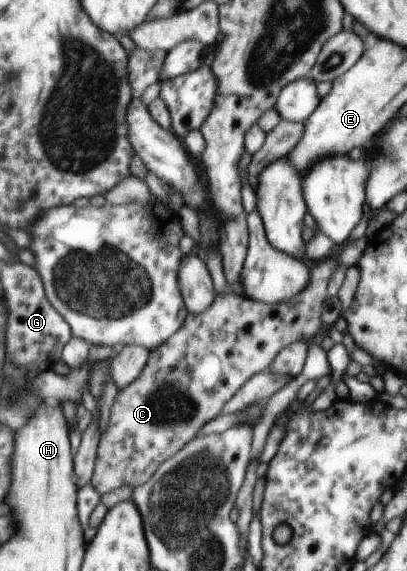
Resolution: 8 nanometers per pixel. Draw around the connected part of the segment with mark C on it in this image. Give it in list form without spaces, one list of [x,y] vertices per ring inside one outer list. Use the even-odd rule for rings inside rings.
[[[331,258],[317,261],[310,269],[309,285],[288,302],[262,304],[260,301],[234,296],[227,291],[223,295],[217,295],[201,315],[187,314],[185,323],[178,332],[162,346],[150,352],[147,367],[141,376],[127,389],[118,392],[110,408],[106,431],[100,438],[92,486],[103,495],[123,486],[130,486],[135,490],[147,484],[167,459],[182,447],[186,447],[204,424],[222,412],[224,405],[238,393],[239,388],[249,378],[266,372],[273,358],[285,346],[290,346],[300,339],[310,343],[315,335],[327,336],[326,328],[320,322],[320,313],[333,268],[334,260]],[[209,354],[215,355],[211,356],[215,358],[215,364],[211,364],[211,368],[203,368],[199,376],[197,366],[201,366],[203,362],[207,364]]]

